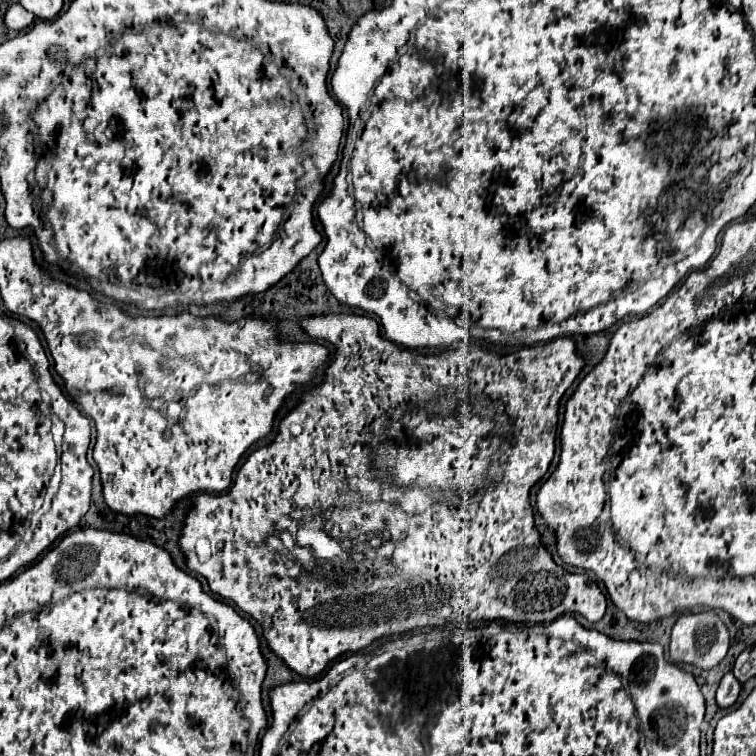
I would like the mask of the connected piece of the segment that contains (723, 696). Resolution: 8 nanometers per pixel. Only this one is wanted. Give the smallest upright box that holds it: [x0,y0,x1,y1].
[716,672,742,708]

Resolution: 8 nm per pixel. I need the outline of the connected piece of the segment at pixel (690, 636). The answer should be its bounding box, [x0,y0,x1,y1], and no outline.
[670,610,728,670]

